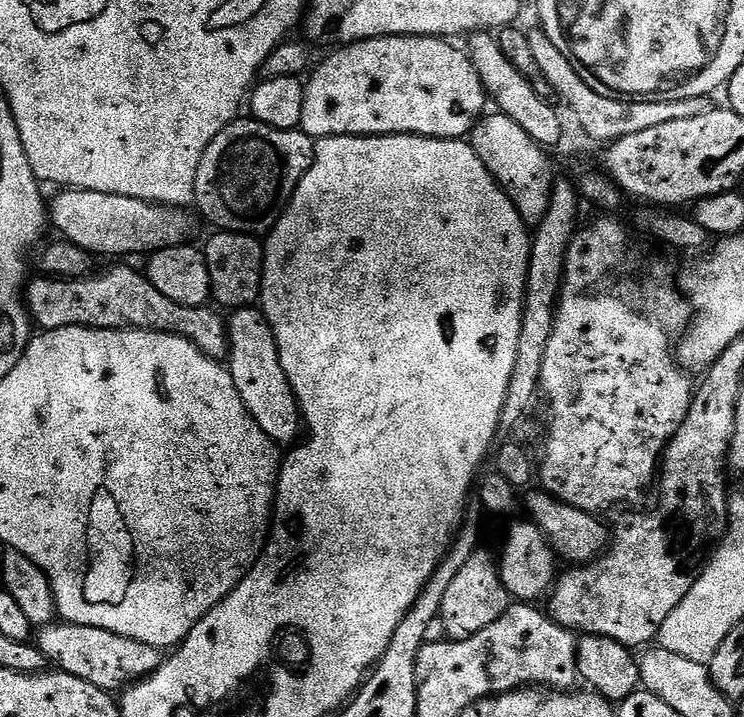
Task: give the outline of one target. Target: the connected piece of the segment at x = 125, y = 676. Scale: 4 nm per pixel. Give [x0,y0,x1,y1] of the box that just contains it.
[38,622,162,690]

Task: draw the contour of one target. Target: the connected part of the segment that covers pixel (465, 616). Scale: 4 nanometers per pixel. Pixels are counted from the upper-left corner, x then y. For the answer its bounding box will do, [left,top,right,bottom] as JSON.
[438,550,510,640]

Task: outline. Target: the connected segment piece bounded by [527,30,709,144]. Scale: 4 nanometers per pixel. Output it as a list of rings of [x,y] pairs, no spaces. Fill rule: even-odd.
[[[529,31],[527,35],[534,59],[540,68],[545,84],[551,86],[553,93],[577,113],[586,134],[596,144],[609,144],[622,137],[642,133],[643,130],[654,129],[655,126],[702,117],[709,112],[707,101],[702,97],[684,101],[632,100],[627,102],[596,93],[578,78],[578,74],[574,74],[573,68],[566,62],[566,58],[562,58],[558,54],[558,50],[554,50],[554,46],[545,38],[543,31]]]

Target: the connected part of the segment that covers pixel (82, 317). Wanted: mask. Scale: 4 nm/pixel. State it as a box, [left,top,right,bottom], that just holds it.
[26,268,226,342]

